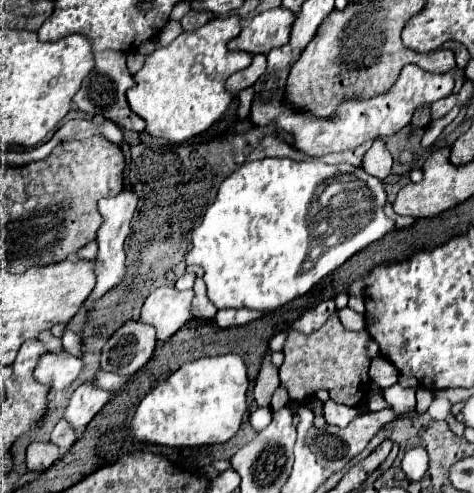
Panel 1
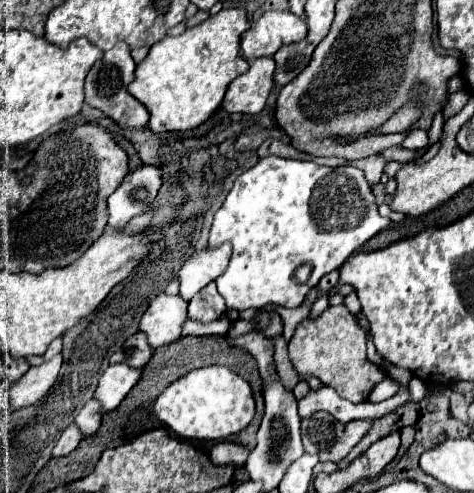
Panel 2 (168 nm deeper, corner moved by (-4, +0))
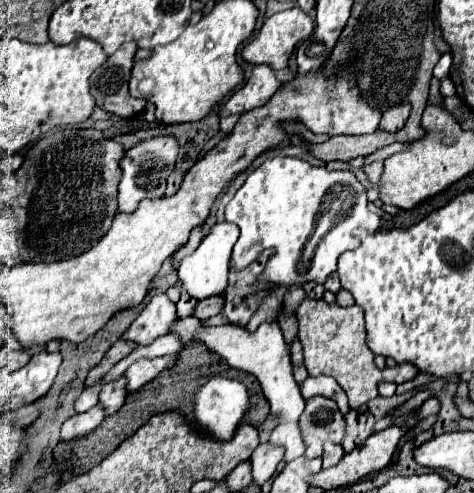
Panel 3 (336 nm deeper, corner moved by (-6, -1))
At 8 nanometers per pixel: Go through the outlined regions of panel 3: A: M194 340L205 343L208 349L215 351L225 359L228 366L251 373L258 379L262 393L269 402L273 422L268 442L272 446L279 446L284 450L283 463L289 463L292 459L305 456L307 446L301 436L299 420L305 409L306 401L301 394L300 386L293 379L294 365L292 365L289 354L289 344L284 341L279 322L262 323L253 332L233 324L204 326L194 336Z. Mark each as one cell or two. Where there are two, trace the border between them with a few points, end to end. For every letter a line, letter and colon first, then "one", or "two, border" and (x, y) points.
A: one

